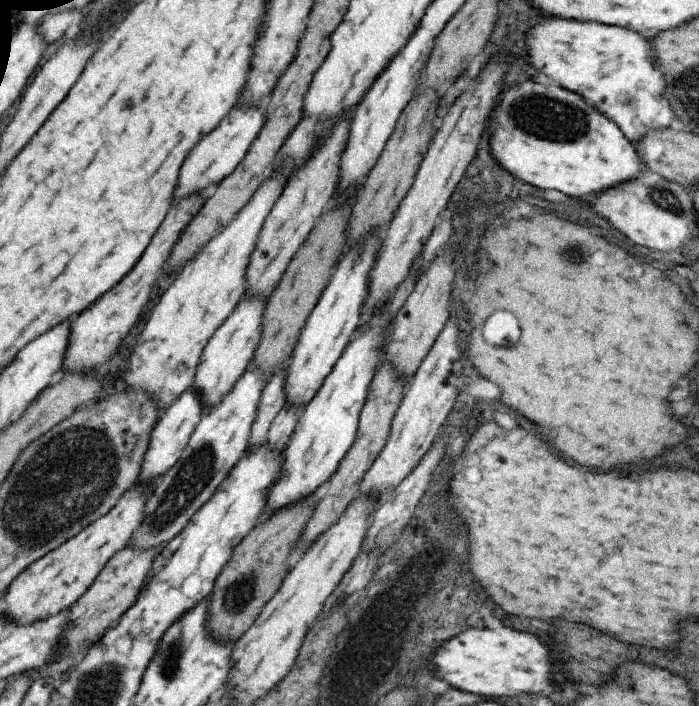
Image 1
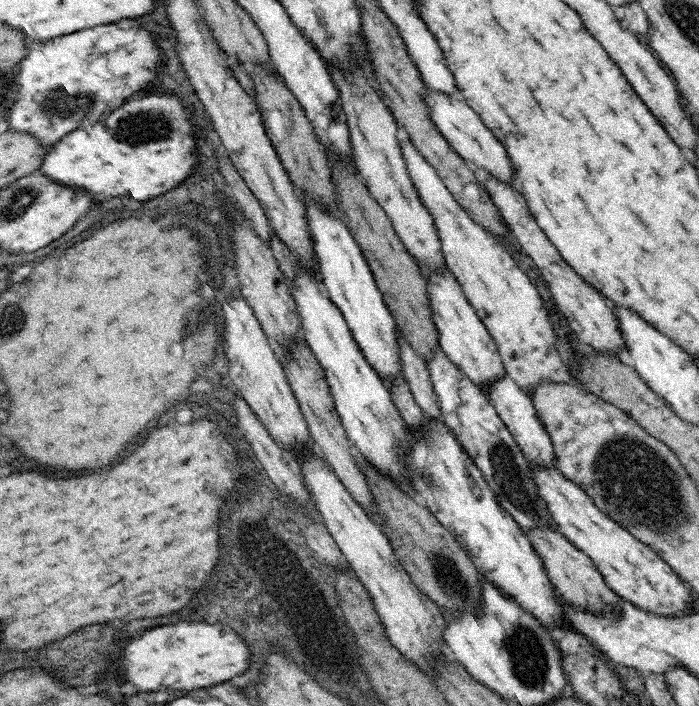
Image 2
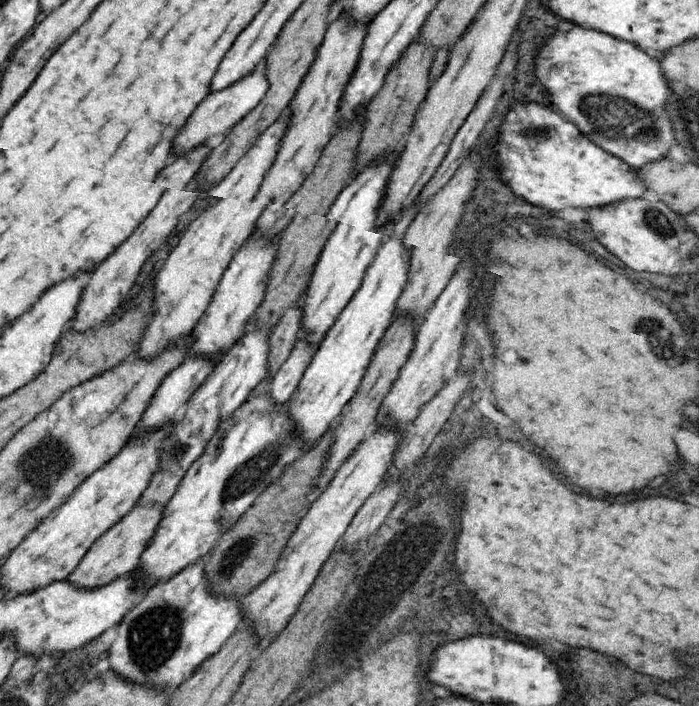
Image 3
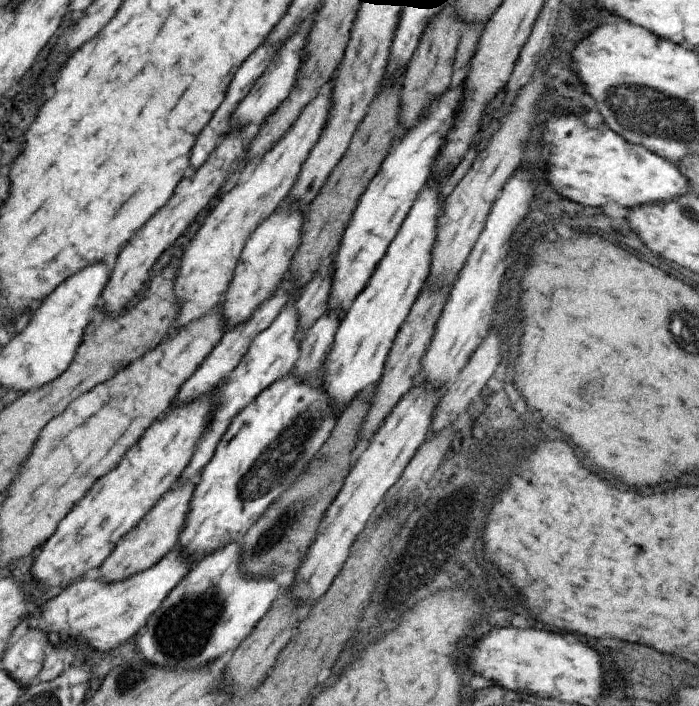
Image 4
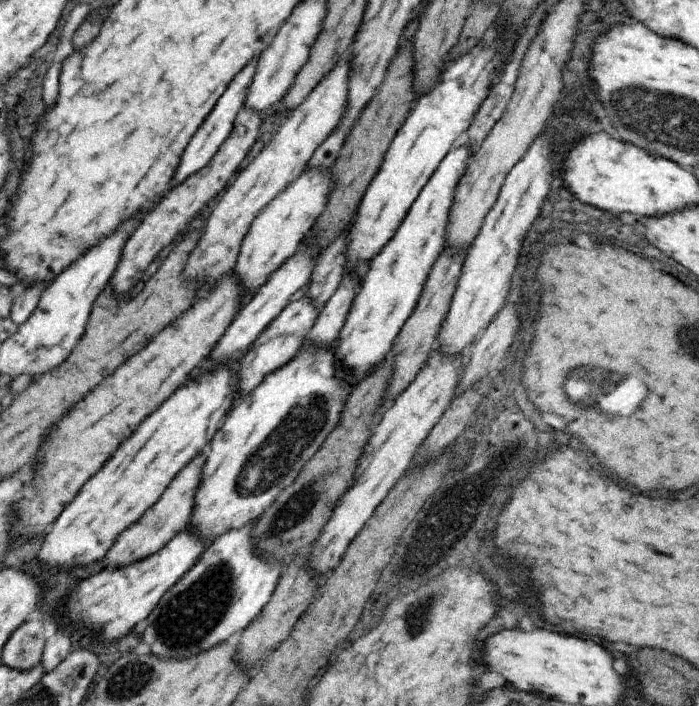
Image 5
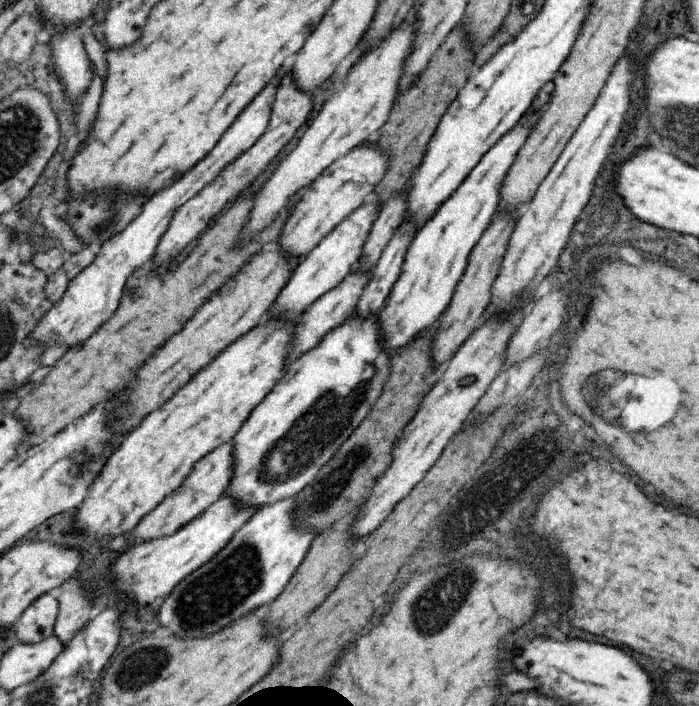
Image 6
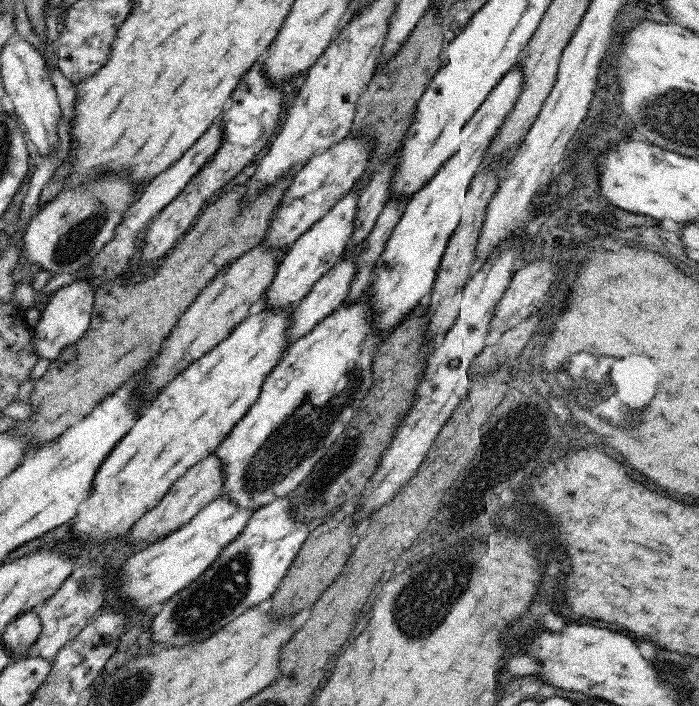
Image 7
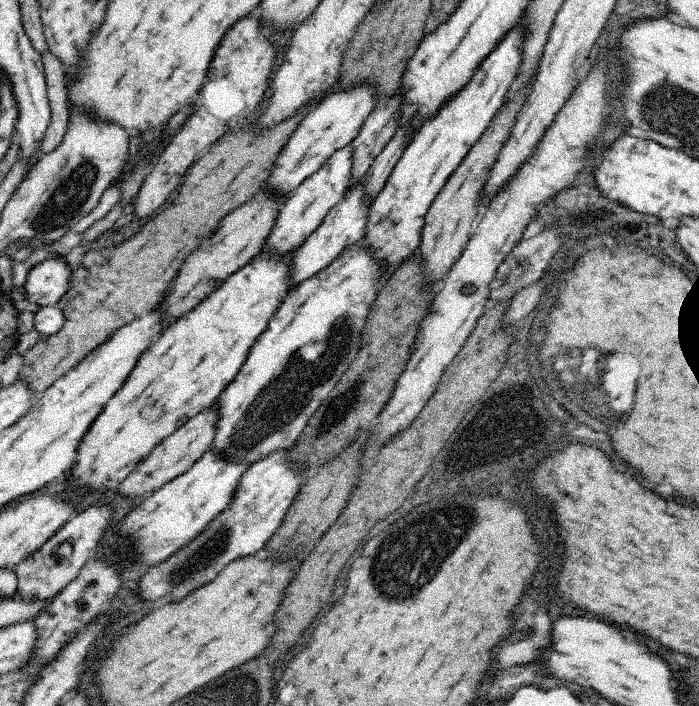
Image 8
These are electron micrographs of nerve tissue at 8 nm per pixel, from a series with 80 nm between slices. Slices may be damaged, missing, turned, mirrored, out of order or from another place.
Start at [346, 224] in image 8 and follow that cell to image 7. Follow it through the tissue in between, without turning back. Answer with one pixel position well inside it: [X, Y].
[330, 294]

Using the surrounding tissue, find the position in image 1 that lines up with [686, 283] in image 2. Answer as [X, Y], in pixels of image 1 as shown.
[16, 278]

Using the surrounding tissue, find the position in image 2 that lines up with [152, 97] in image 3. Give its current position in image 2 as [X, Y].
[526, 108]

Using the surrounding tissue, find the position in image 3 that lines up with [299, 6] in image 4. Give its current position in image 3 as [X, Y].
[278, 4]

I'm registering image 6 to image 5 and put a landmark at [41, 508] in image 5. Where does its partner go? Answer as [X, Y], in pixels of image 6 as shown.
[62, 491]

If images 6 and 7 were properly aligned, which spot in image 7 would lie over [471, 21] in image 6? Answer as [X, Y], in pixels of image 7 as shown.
[429, 29]

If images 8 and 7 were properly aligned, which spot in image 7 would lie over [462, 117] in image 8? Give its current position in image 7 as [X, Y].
[478, 128]

